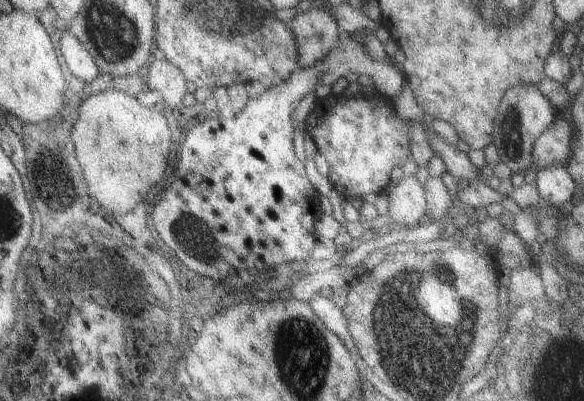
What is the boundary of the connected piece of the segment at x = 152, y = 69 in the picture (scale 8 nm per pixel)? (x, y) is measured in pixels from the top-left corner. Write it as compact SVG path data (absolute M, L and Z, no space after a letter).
M157 58L149 64L145 83L149 90L160 94L165 105L173 105L173 108L186 94L186 81L181 71L165 58Z

